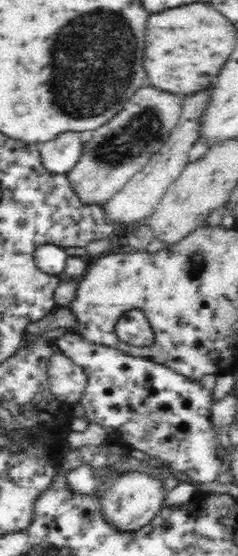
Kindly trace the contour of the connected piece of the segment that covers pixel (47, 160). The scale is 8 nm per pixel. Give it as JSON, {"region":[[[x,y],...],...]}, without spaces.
{"region":[[[69,131],[51,142],[38,145],[42,166],[51,175],[67,173],[78,162],[80,143],[86,138],[83,133]]]}

